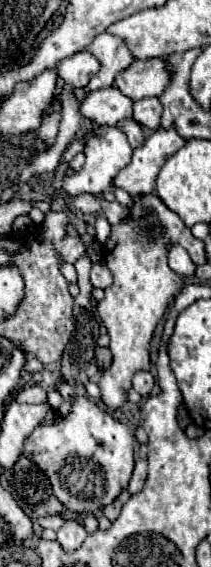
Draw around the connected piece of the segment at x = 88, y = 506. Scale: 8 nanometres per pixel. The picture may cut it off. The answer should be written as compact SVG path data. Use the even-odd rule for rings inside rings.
M75 397L71 411L57 423L37 425L25 439L23 455L29 457L51 481L53 495L65 509L75 513L95 513L111 505L127 487L135 467L137 439L129 425L113 419L89 397Z

